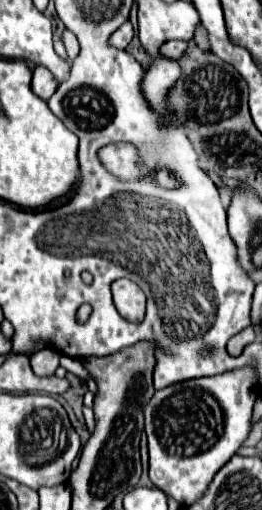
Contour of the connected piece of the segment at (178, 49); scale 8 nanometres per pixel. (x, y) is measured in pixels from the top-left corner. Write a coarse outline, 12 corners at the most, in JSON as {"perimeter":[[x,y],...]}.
{"perimeter":[[167,41],[159,47],[169,59],[181,57],[185,41]]}

